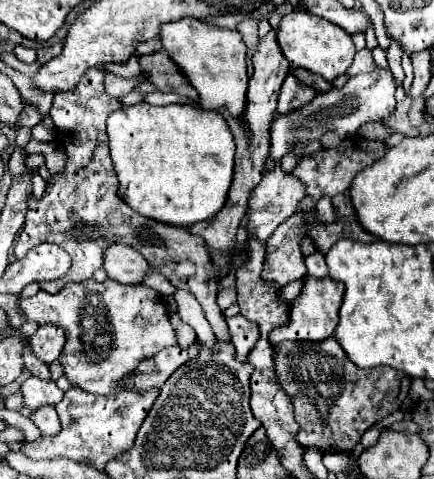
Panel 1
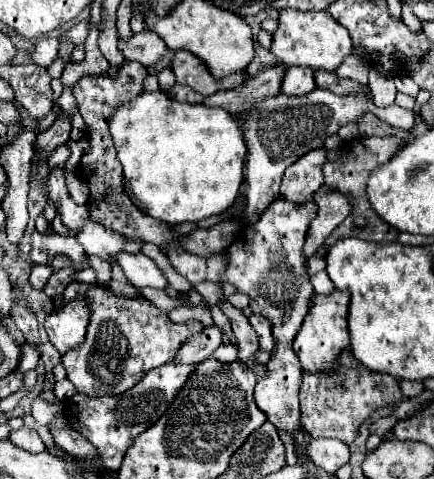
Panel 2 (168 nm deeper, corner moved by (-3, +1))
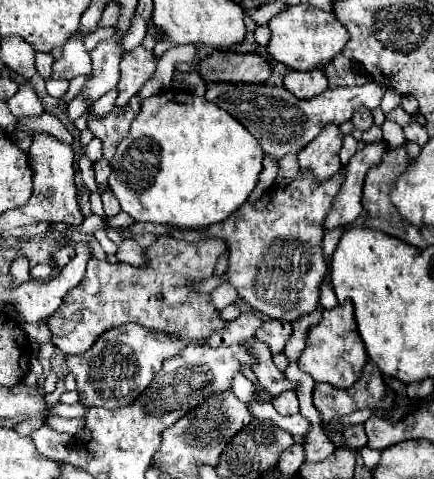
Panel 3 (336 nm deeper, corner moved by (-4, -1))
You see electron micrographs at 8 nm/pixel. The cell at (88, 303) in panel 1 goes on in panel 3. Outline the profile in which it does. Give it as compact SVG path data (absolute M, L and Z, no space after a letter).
M124 324L120 328L102 332L86 354L66 354L64 358L68 372L76 376L80 402L84 406L100 406L112 410L136 400L136 396L152 382L152 376L162 368L162 362L176 356L190 344L194 342L178 338L174 334L148 330L140 324Z

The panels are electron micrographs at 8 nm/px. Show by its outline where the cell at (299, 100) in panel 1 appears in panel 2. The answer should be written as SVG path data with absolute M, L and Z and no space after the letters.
M293 66L285 70L283 82L281 82L281 92L287 96L303 96L309 94L311 90L315 90L315 76L313 70L301 68L301 66Z

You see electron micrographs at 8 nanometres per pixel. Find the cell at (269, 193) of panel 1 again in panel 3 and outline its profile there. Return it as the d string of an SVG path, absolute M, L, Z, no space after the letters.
M338 126L324 128L304 152L298 154L300 172L310 172L318 182L328 180L332 174L336 174L342 164L338 158L338 152L342 148L342 132Z

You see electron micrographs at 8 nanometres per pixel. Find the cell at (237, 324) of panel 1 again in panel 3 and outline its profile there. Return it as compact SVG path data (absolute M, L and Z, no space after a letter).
M266 320L258 332L256 332L256 338L264 344L270 346L272 354L278 354L284 350L284 344L286 340L290 338L292 334L292 326L288 322L278 322L278 320Z

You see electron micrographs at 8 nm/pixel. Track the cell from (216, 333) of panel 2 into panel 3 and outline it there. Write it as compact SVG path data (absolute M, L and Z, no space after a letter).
M240 314L236 320L228 322L226 328L222 332L214 332L210 338L208 338L208 346L216 348L216 346L232 346L232 344L242 344L244 340L252 338L256 328L260 328L260 318L254 316L254 314Z

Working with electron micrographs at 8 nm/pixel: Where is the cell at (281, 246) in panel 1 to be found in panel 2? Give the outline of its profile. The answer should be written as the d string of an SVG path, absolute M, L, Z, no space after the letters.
M321 186L313 200L319 206L319 212L315 216L315 220L309 226L307 238L305 238L305 246L303 252L305 256L313 256L317 252L319 246L323 246L325 238L349 216L351 212L351 202L345 194L339 194L337 190L327 190L327 186Z

